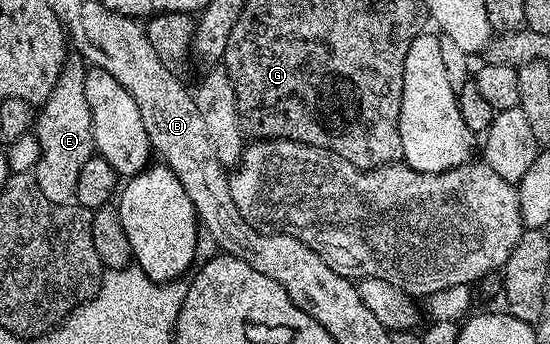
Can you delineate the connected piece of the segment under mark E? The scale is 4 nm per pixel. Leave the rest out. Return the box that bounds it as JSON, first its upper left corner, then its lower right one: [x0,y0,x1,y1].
[32,53,96,203]

